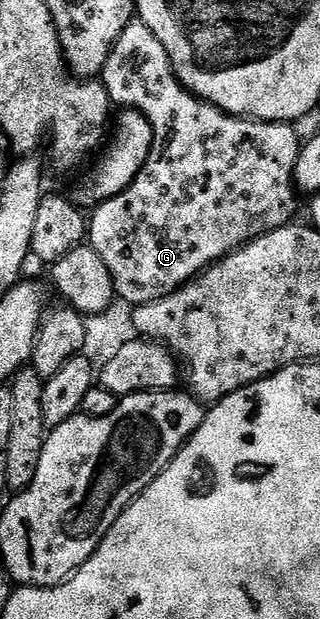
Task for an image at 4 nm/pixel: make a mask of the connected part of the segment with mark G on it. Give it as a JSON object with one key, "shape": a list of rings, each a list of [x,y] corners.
{"shape":[[[131,21],[126,24],[118,34],[118,38],[110,44],[110,52],[100,72],[100,82],[106,86],[110,95],[111,104],[126,103],[127,108],[140,111],[146,117],[148,124],[150,152],[146,154],[146,160],[136,173],[128,186],[119,195],[113,195],[103,203],[93,208],[94,216],[91,214],[88,219],[88,243],[94,251],[108,265],[108,273],[114,282],[114,293],[119,300],[127,299],[130,305],[137,305],[143,301],[149,301],[165,292],[181,286],[195,273],[203,270],[207,265],[219,260],[222,256],[240,247],[243,243],[252,239],[255,235],[261,234],[271,225],[282,225],[291,218],[290,210],[294,207],[294,165],[298,159],[300,150],[300,138],[293,131],[289,122],[274,123],[270,119],[251,119],[230,115],[220,110],[216,105],[207,103],[206,100],[198,98],[174,76],[174,68],[170,66],[170,59],[166,55],[164,45],[141,21]]]}

